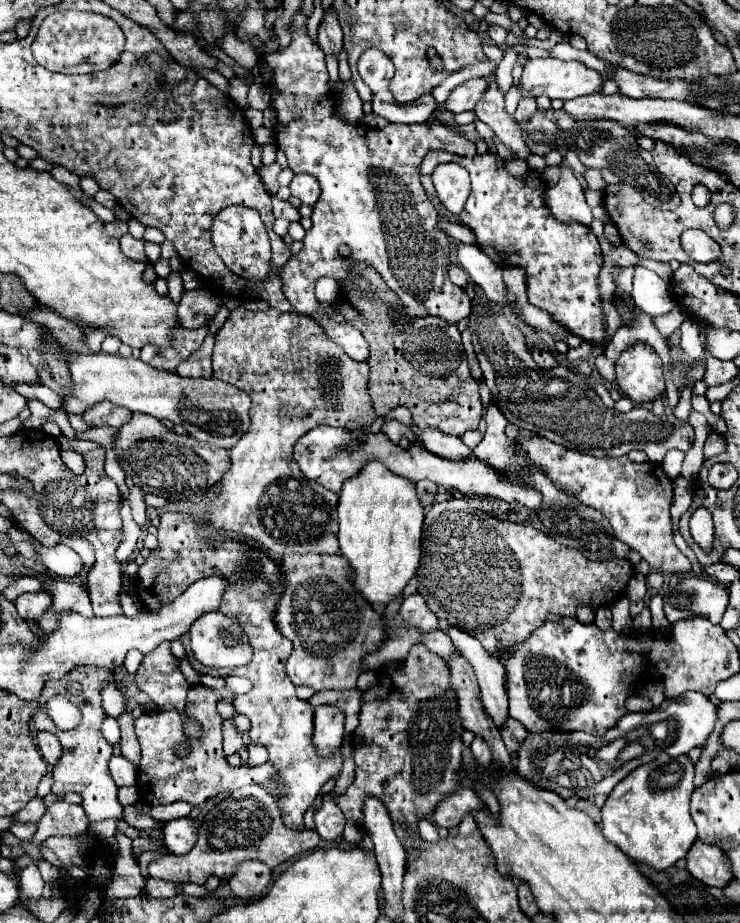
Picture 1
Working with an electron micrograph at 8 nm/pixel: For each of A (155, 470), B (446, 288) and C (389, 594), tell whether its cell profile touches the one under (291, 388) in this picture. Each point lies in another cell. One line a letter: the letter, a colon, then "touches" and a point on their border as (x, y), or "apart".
A: touches (228, 467)
B: touches (302, 313)
C: touches (338, 524)

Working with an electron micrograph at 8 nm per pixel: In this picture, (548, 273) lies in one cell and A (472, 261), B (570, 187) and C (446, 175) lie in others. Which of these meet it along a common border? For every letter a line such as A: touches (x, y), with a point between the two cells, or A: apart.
A: touches (488, 257)
B: touches (558, 219)
C: touches (436, 191)

